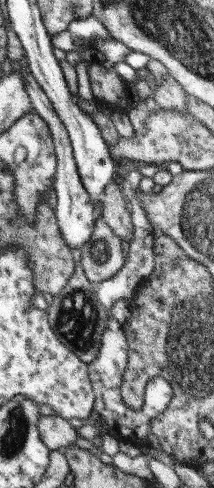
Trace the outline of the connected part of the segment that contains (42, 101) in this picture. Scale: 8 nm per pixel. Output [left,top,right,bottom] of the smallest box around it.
[18,66,96,249]

